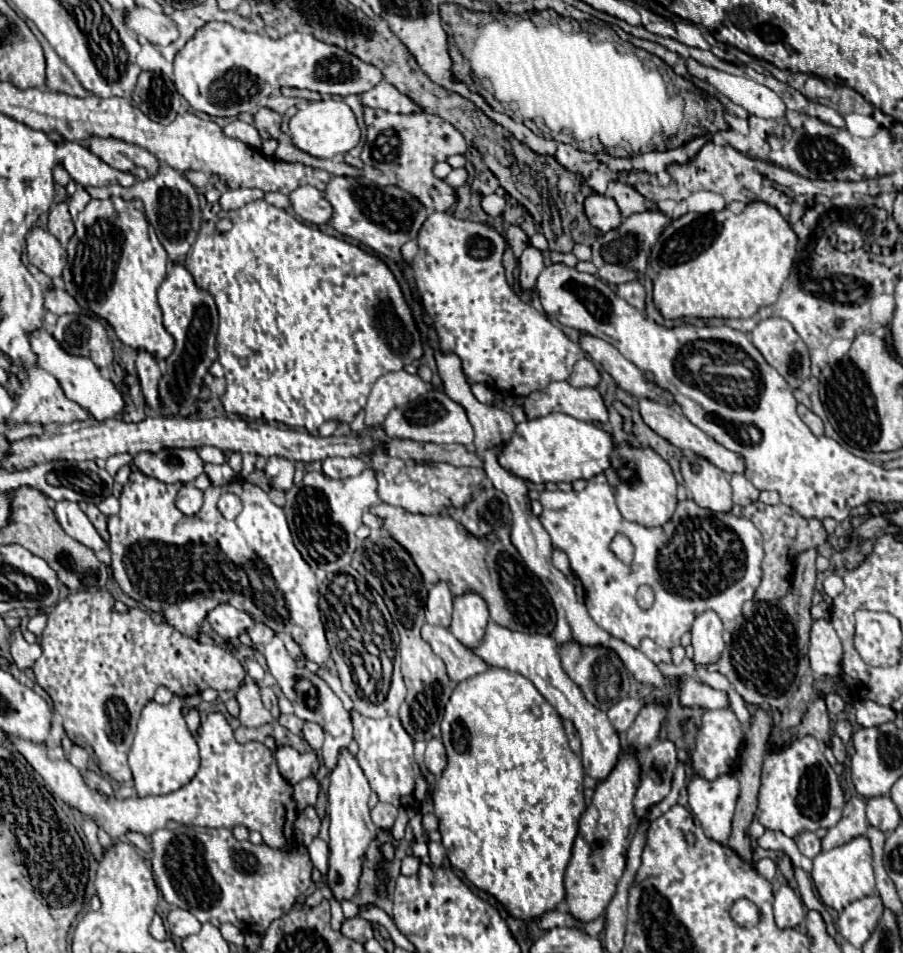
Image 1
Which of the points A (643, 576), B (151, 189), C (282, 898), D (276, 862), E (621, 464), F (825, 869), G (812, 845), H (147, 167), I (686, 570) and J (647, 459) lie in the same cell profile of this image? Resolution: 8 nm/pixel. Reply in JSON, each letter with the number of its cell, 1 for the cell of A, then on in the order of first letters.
{"A":1,"B":2,"C":3,"D":3,"E":4,"F":5,"G":6,"H":7,"I":1,"J":4}

